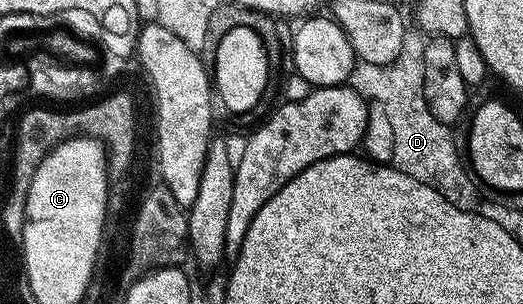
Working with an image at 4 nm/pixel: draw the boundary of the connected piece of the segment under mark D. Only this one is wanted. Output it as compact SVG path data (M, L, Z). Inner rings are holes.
M408 32L407 38L403 40L401 55L397 55L397 59L393 63L370 70L372 79L379 85L369 86L368 89L365 89L365 93L372 102L378 103L385 109L393 125L392 162L394 168L433 187L445 200L453 203L453 207L473 213L476 212L478 205L475 204L479 201L478 195L475 194L476 182L461 156L460 146L458 149L454 139L447 134L448 126L444 122L438 121L433 115L433 111L429 111L427 100L423 94L424 44L424 38L418 32Z

